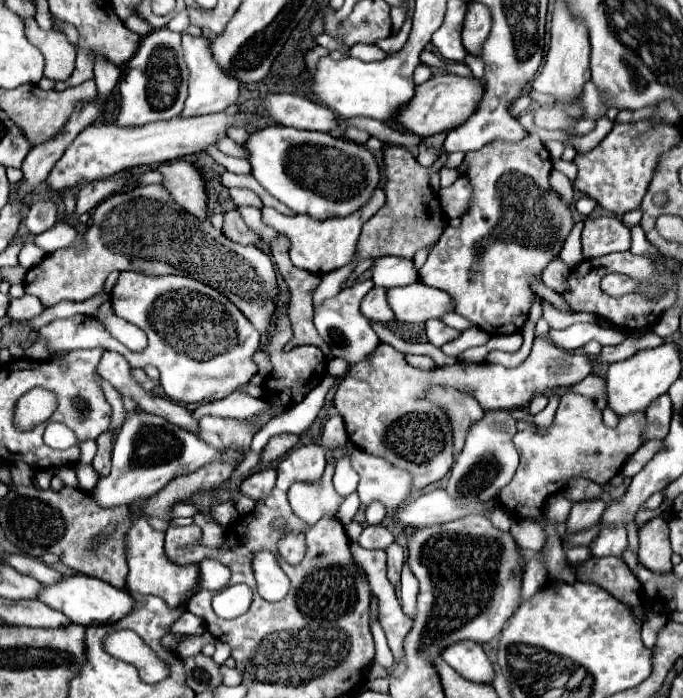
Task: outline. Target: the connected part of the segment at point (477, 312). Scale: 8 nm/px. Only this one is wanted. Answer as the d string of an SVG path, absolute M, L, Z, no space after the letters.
M529 134L517 144L495 140L477 152L469 152L465 160L469 162L469 170L465 172L465 176L469 178L471 188L473 188L469 212L465 212L465 218L461 218L461 224L457 228L453 226L445 228L439 242L433 246L427 262L419 270L421 282L449 292L453 300L457 302L455 312L465 316L475 326L489 332L491 336L519 332L535 300L541 302L543 318L549 322L551 328L567 328L573 322L596 323L597 317L591 313L565 314L565 312L559 312L557 308L541 300L531 290L531 282L541 276L545 266L551 262L551 258L559 256L565 238L575 226L575 218L573 218L569 204L561 200L559 194L549 186L549 172L553 164L541 140L533 134Z

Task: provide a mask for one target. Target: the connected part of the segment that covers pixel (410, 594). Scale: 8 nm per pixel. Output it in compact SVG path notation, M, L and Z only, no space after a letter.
M407 564L403 566L403 572L401 572L401 606L405 610L405 614L409 614L411 618L415 616L415 596L417 596L417 580L413 578L413 574L409 572Z

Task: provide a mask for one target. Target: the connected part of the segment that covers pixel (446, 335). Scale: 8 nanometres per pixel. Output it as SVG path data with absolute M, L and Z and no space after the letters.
M429 320L425 324L425 332L427 332L427 338L433 346L443 346L447 344L447 340L455 340L461 332L455 330L455 328L449 328L447 324L443 324L441 320Z

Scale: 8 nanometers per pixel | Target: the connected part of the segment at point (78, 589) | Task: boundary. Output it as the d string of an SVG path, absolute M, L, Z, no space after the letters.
M75 574L75 576L67 576L61 582L57 582L57 586L45 586L45 590L41 590L41 600L45 600L47 606L61 610L65 616L71 618L71 622L81 624L81 626L91 626L91 624L113 624L119 622L121 618L129 616L135 608L135 600L131 598L131 594L127 590L115 588L99 578L91 578L91 576L83 576L83 574Z

